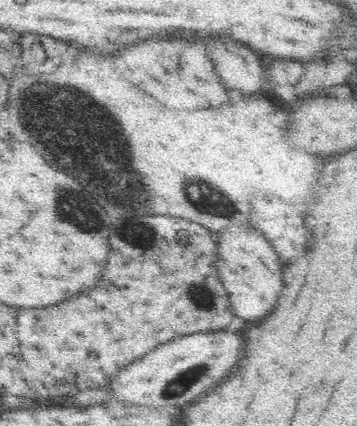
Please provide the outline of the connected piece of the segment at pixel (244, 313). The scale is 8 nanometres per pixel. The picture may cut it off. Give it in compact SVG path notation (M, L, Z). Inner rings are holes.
M253 231L253 233L245 233L243 237L233 237L229 243L217 243L217 255L219 255L219 263L217 263L219 279L223 279L223 285L229 291L233 313L247 321L265 317L275 307L279 299L277 293L283 285L281 283L283 263L277 257L275 249L257 231Z

